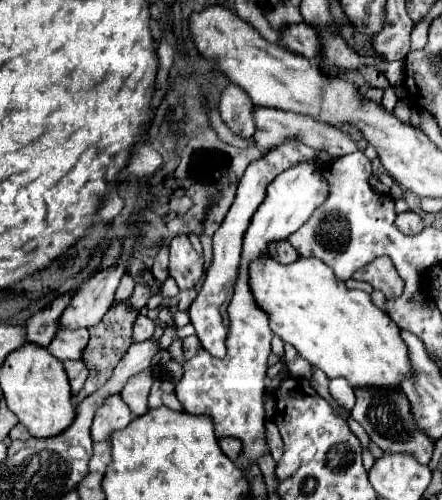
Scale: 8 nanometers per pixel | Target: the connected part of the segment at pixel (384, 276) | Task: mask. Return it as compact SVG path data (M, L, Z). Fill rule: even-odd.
M377 256L367 266L357 270L353 278L369 282L375 290L381 290L385 298L395 298L403 292L403 280L387 256Z

